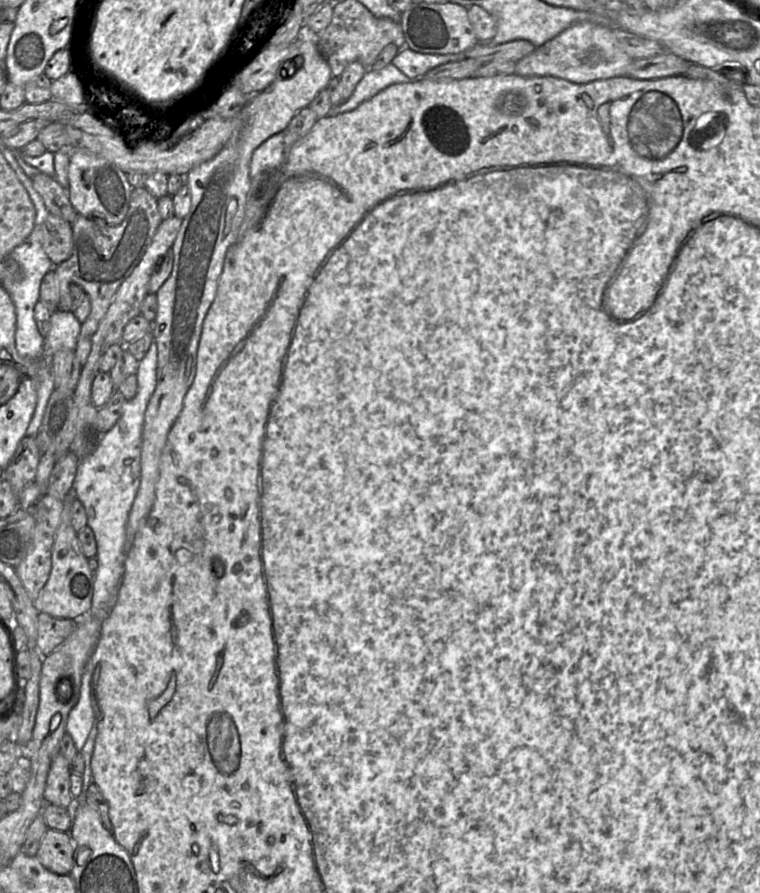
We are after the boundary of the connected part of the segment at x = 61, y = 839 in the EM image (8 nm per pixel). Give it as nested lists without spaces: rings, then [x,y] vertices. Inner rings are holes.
[[[48,828],[35,856],[50,872],[69,874],[74,865],[74,843],[69,832]]]

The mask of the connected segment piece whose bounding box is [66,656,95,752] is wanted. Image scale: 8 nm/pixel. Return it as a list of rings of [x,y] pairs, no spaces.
[[[90,656],[82,674],[79,699],[69,712],[66,723],[66,732],[71,736],[78,752],[81,752],[95,723],[95,714],[91,704],[91,673]]]

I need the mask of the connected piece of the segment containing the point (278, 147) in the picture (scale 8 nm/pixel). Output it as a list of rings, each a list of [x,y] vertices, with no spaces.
[[[284,131],[274,134],[257,147],[250,161],[250,178],[263,171],[278,171],[285,163]]]

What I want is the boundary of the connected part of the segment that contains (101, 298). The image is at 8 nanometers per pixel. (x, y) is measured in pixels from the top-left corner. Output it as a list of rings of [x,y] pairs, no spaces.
[[[141,187],[132,190],[127,215],[119,225],[99,226],[94,220],[80,214],[77,214],[71,224],[74,241],[72,255],[53,269],[59,282],[59,310],[74,311],[70,295],[72,283],[81,286],[91,301],[90,314],[81,324],[75,348],[76,357],[82,366],[86,363],[91,351],[92,337],[118,288],[139,264],[161,222],[158,199],[152,196],[145,187]]]

